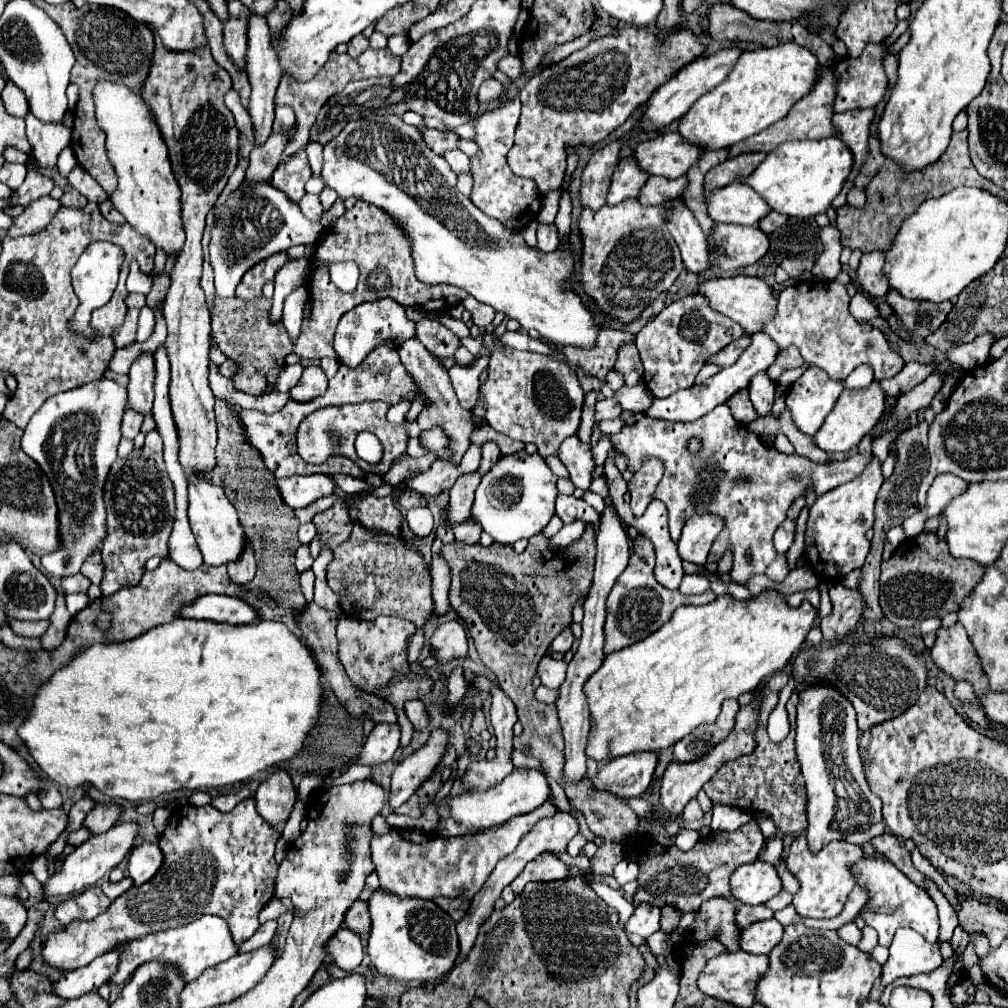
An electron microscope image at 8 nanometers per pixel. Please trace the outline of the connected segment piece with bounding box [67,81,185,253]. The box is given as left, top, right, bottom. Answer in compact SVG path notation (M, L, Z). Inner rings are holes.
M97 81L93 87L93 103L97 125L107 135L105 149L111 165L115 167L119 187L111 197L107 197L99 183L79 165L71 171L67 181L83 197L87 197L87 201L103 203L105 199L111 199L129 225L133 225L139 233L147 233L156 247L163 247L167 253L177 253L185 241L181 225L181 189L171 171L167 145L163 145L163 137L155 125L151 109L127 85L117 85L111 81Z

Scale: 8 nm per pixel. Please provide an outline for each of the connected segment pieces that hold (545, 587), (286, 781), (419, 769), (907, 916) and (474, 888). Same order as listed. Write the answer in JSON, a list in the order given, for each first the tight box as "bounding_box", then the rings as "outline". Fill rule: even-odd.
[{"bounding_box":[441,525,595,781],"outline":[[[587,525],[585,535],[575,541],[573,545],[565,549],[549,549],[547,537],[543,533],[529,539],[529,545],[523,553],[515,553],[511,545],[493,543],[491,547],[483,545],[465,545],[461,541],[455,541],[451,545],[445,545],[441,549],[441,557],[447,561],[451,569],[451,589],[449,589],[449,603],[457,617],[465,623],[469,637],[475,641],[477,653],[487,669],[491,669],[499,681],[499,687],[513,699],[517,705],[517,715],[523,725],[523,733],[519,737],[513,737],[513,749],[523,751],[525,755],[531,755],[539,759],[545,767],[545,771],[559,781],[563,777],[563,735],[561,725],[557,719],[555,705],[543,705],[535,701],[533,697],[533,677],[537,671],[539,659],[545,655],[549,643],[555,639],[559,631],[567,623],[571,623],[571,609],[573,603],[589,593],[591,581],[593,581],[593,565],[595,565],[595,537],[593,527]]]},{"bounding_box":[257,769,295,827],"outline":[[[277,769],[269,779],[265,779],[257,793],[257,811],[273,827],[281,827],[293,811],[295,805],[295,787],[285,769]]]},{"bounding_box":[389,731,447,811],"outline":[[[433,731],[429,741],[419,751],[411,753],[409,757],[397,763],[391,775],[391,791],[389,791],[391,811],[397,811],[415,793],[415,789],[429,779],[437,763],[443,759],[445,749],[447,749],[447,733]]]},{"bounding_box":[851,857,939,947],"outline":[[[861,857],[853,867],[851,873],[861,889],[867,891],[869,901],[861,909],[859,917],[865,921],[865,925],[873,927],[879,935],[879,945],[889,947],[895,931],[899,927],[911,927],[917,933],[925,937],[925,941],[935,943],[939,933],[939,919],[937,919],[937,907],[935,901],[929,897],[927,891],[917,887],[913,881],[909,881],[891,861],[881,857]]]},{"bounding_box":[371,803,555,899],"outline":[[[543,803],[535,811],[517,815],[505,825],[467,837],[427,837],[427,833],[415,829],[391,829],[385,835],[373,835],[371,855],[375,871],[379,875],[379,889],[385,893],[395,893],[399,897],[433,899],[437,895],[443,895],[473,899],[495,865],[505,855],[515,851],[519,839],[533,827],[533,823],[551,815],[555,815],[555,807],[551,803]]]}]

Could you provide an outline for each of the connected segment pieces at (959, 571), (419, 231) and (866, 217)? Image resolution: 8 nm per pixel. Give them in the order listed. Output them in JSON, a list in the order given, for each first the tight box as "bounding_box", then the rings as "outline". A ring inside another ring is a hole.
[{"bounding_box":[879,533,985,627],"outline":[[[921,533],[893,553],[889,561],[881,563],[881,595],[879,603],[883,615],[897,627],[915,627],[929,617],[945,617],[957,611],[961,601],[981,581],[985,567],[971,559],[955,559],[947,551],[947,543],[939,541],[935,533]]]},{"bounding_box":[323,115,599,349],"outline":[[[389,115],[385,119],[377,117],[361,117],[359,121],[351,121],[345,129],[323,147],[323,183],[337,191],[341,199],[357,197],[369,205],[377,205],[387,211],[389,217],[403,229],[405,237],[411,241],[415,275],[419,281],[427,285],[455,285],[473,295],[479,303],[491,305],[495,311],[505,313],[509,319],[517,319],[523,329],[537,331],[549,343],[573,345],[589,349],[595,345],[599,327],[593,323],[593,315],[583,307],[579,295],[571,289],[571,285],[563,291],[563,279],[573,273],[571,249],[557,249],[553,253],[543,253],[537,247],[527,247],[521,233],[513,233],[503,229],[503,225],[491,217],[487,217],[481,209],[477,209],[471,199],[457,191],[457,175],[447,165],[447,161],[433,153],[423,141],[417,127],[407,125],[401,117],[397,117],[399,127],[395,127],[395,117]],[[407,141],[415,143],[417,153],[407,153]],[[377,145],[383,147],[385,157],[377,157]]]},{"bounding_box":[837,131,999,253],"outline":[[[967,131],[953,133],[951,143],[949,143],[947,151],[943,153],[943,157],[935,165],[931,165],[923,171],[903,175],[903,173],[899,173],[897,165],[893,161],[885,161],[881,165],[881,169],[877,171],[877,175],[865,187],[867,203],[863,207],[843,205],[837,209],[837,229],[841,233],[841,245],[849,247],[851,251],[861,249],[863,253],[887,251],[891,245],[891,239],[899,231],[905,217],[915,213],[915,209],[923,201],[941,197],[955,187],[979,187],[979,189],[987,189],[989,193],[995,193],[995,189],[999,189],[993,183],[989,183],[987,179],[983,179],[977,173],[977,169],[973,167],[973,163],[969,159],[969,151],[967,151]]]}]

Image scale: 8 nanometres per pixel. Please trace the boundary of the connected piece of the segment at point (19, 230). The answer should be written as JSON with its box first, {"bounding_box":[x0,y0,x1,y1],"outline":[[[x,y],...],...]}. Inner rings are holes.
{"bounding_box":[7,197,61,237],"outline":[[[41,197],[41,199],[33,201],[31,205],[27,205],[23,209],[21,215],[13,217],[13,225],[7,229],[7,235],[19,237],[19,235],[39,233],[53,219],[53,215],[57,213],[59,207],[61,207],[61,203],[51,197]]]}

